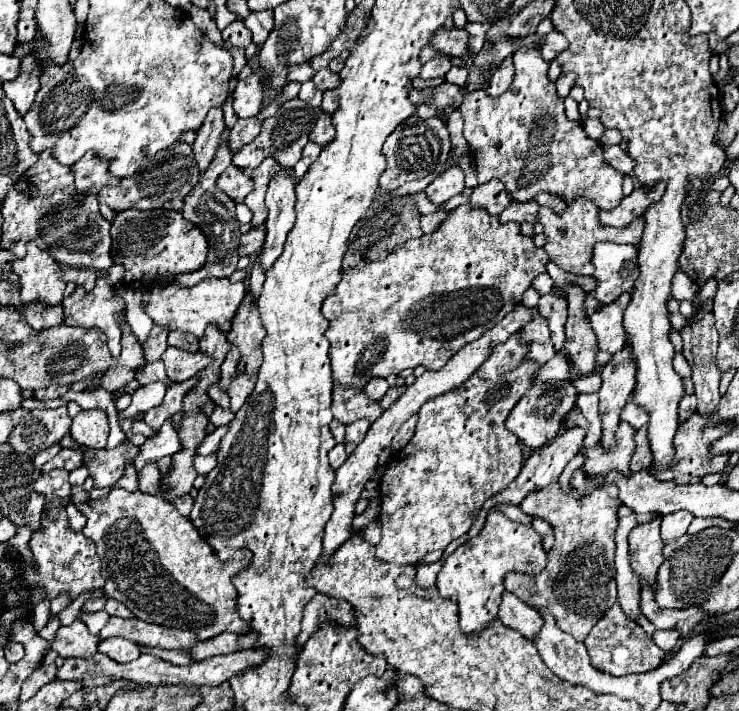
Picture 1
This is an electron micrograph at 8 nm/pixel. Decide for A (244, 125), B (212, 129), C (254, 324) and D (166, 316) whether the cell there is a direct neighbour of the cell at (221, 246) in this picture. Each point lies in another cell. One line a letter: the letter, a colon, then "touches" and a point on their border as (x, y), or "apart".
A: touches (228, 149)
B: touches (212, 159)
C: apart
D: touches (211, 275)

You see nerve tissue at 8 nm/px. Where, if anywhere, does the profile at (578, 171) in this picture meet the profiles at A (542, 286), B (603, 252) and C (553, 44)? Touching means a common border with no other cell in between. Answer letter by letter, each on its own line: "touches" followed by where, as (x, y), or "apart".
A: apart
B: apart
C: touches (540, 50)

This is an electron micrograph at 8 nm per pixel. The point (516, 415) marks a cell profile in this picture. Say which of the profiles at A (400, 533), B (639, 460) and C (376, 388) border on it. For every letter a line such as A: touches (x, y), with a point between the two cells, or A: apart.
A: touches (507, 418)
B: apart
C: apart

